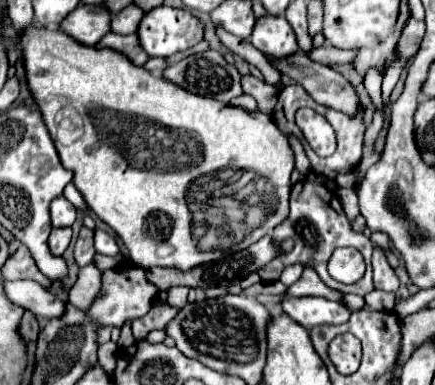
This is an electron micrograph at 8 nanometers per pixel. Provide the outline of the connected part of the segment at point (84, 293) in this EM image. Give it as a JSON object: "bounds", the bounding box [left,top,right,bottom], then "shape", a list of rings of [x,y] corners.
{"bounds":[69,263,101,311],"shape":[[[91,263],[79,271],[79,279],[69,291],[69,303],[75,305],[79,311],[89,311],[99,289],[101,289],[101,273]]]}

